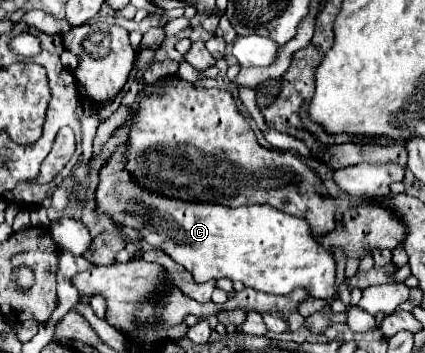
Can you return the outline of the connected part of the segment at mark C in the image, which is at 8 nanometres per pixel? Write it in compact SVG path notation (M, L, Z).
M120 144L100 170L100 184L96 188L98 216L138 230L144 242L164 250L192 272L196 282L230 278L268 294L290 294L294 288L306 288L314 298L332 296L336 262L330 252L318 246L316 238L310 238L310 226L302 218L282 214L272 206L228 208L166 198L138 184L126 170L126 154L128 146Z

